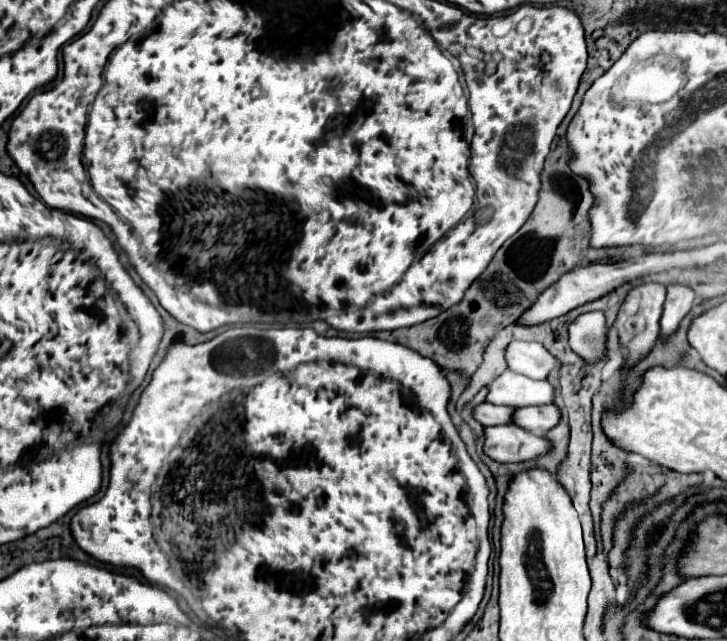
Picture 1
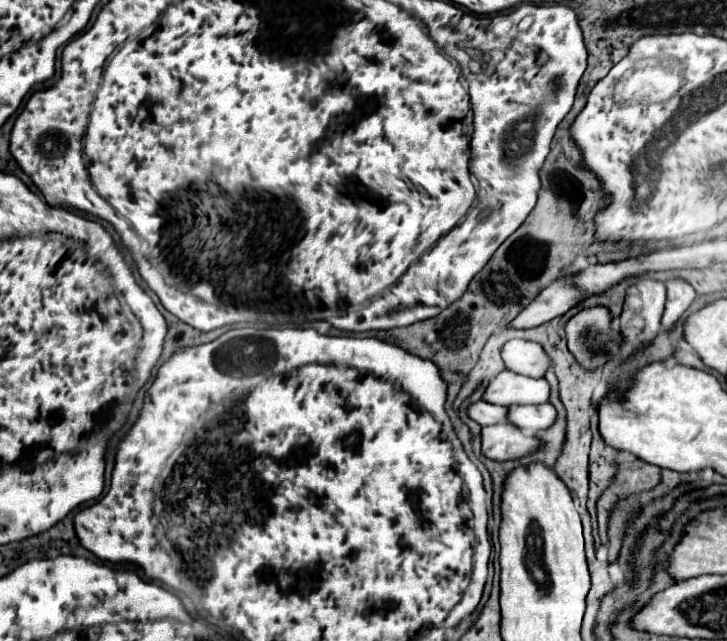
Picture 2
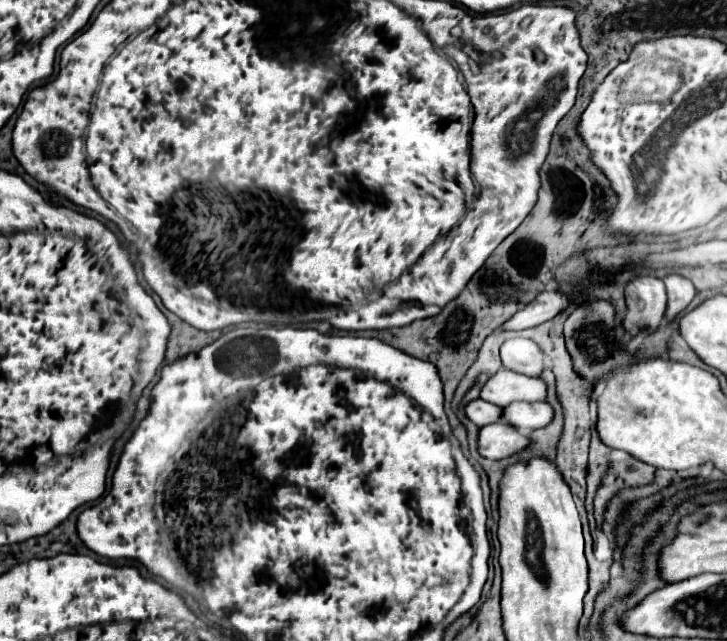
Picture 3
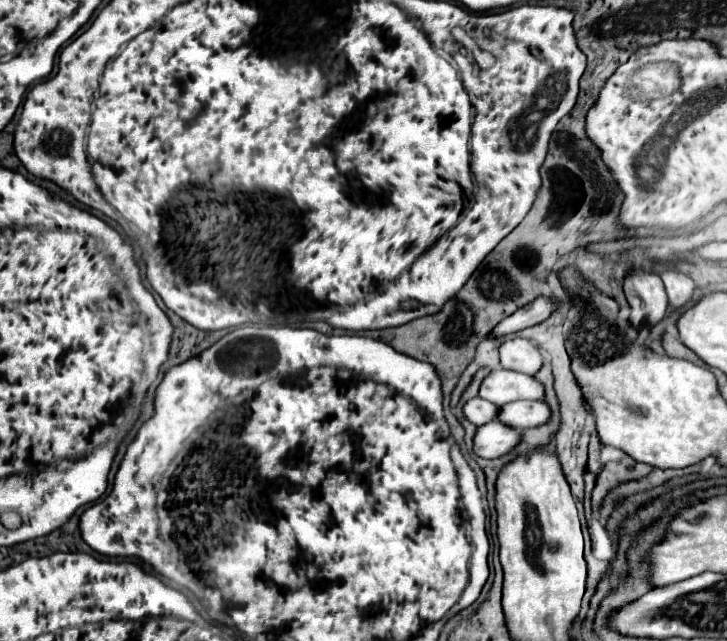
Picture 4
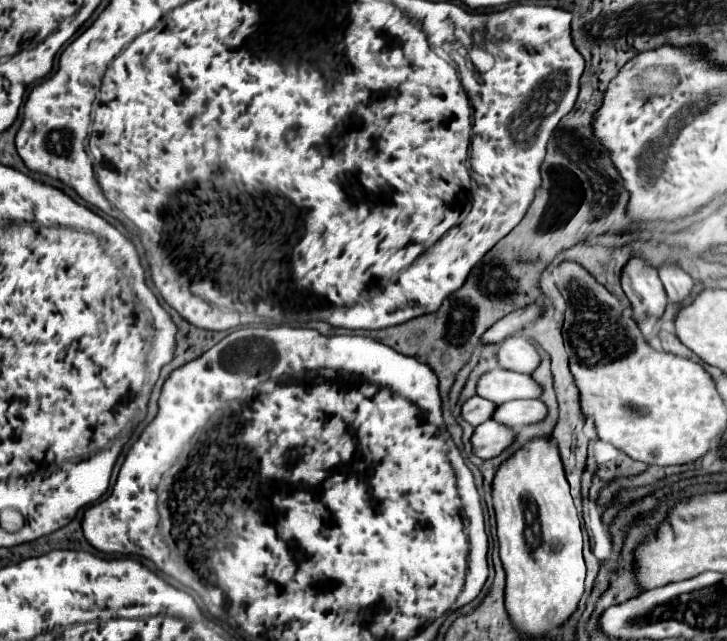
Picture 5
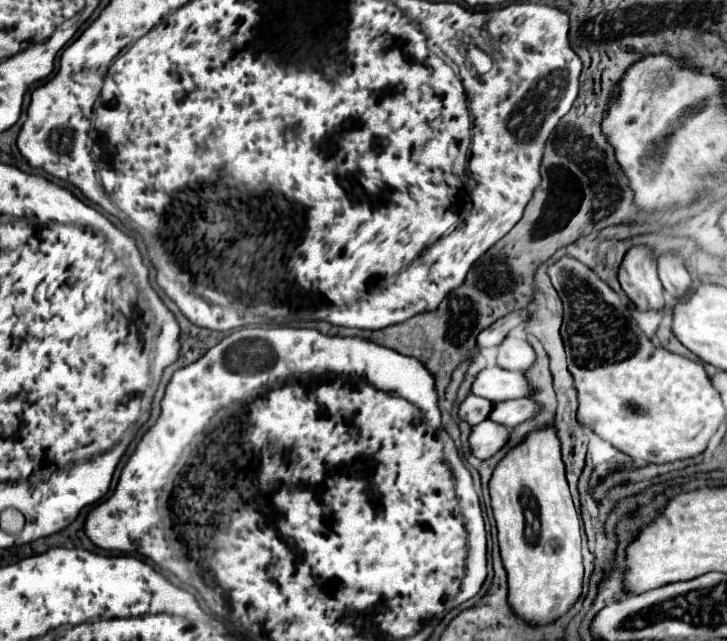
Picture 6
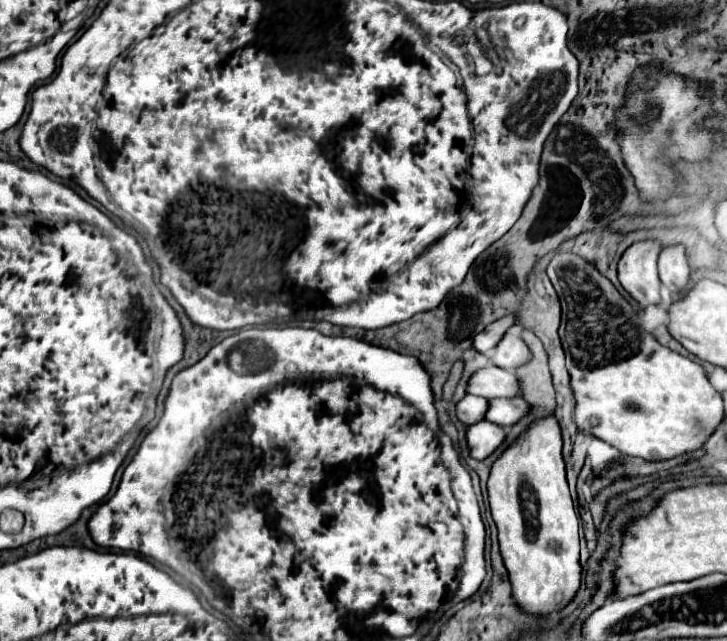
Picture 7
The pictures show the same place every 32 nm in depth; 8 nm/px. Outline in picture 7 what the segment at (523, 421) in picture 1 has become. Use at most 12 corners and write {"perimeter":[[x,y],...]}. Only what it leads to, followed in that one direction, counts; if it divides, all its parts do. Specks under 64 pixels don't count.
{"perimeter":[[496,398],[486,420],[514,426],[530,412],[524,398]]}

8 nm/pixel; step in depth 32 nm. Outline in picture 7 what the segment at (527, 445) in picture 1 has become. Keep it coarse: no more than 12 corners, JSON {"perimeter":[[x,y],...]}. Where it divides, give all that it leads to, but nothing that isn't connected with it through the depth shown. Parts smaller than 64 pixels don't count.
{"perimeter":[[482,420],[468,426],[470,456],[488,458],[506,438],[504,428]]}

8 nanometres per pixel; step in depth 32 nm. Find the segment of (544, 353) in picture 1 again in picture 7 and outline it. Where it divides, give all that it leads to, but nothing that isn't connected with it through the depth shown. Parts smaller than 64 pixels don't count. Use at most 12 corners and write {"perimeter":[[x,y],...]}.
{"perimeter":[[506,332],[494,364],[512,370],[528,364],[532,352],[518,334]]}

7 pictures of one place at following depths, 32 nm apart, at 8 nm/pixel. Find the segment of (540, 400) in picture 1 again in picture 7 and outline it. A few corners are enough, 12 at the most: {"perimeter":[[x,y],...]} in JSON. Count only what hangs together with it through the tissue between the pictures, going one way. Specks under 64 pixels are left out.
{"perimeter":[[486,366],[468,392],[486,400],[520,396],[518,374]]}

